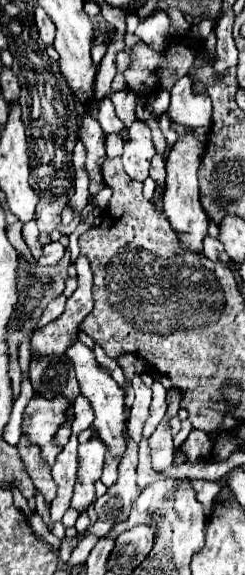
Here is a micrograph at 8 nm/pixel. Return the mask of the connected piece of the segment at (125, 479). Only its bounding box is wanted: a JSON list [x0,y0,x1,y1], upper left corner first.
[93,433,141,525]

